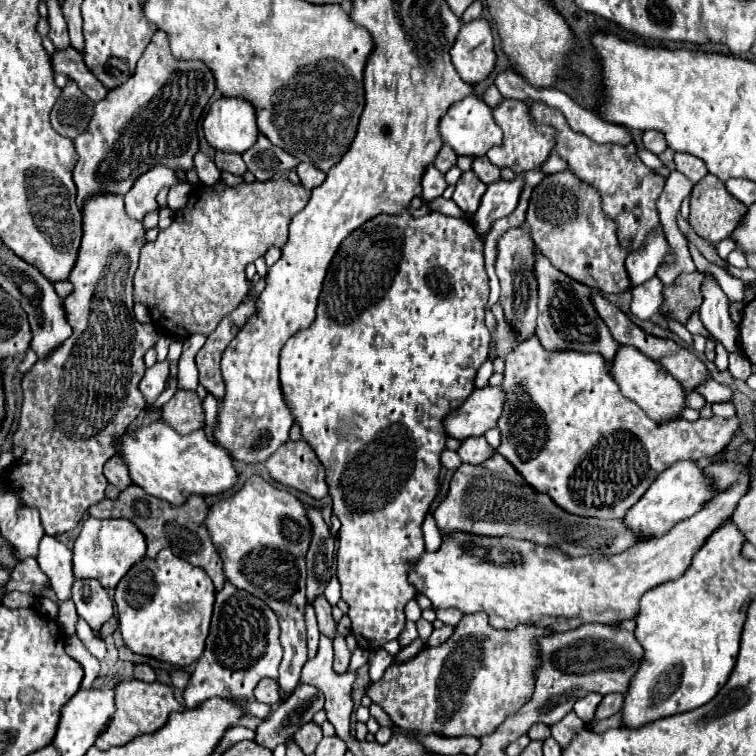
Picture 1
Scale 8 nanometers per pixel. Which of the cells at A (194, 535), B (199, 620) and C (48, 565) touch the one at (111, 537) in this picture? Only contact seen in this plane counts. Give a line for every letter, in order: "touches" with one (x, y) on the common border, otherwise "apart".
A: touches (135, 526)
B: touches (127, 571)
C: touches (71, 565)

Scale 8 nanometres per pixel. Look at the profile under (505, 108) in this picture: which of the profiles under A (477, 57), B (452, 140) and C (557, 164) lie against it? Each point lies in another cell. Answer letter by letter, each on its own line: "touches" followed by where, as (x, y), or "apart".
A: apart
B: touches (500, 129)
C: touches (546, 159)

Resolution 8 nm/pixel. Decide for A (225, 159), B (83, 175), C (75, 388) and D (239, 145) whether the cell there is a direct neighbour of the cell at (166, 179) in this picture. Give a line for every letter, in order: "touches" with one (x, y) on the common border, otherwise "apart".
A: apart
B: touches (146, 171)
C: touches (126, 212)
D: apart

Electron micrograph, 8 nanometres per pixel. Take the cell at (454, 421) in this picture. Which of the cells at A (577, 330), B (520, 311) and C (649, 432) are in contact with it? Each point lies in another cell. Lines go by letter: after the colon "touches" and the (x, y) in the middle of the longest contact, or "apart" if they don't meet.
A: apart
B: apart
C: touches (502, 406)

